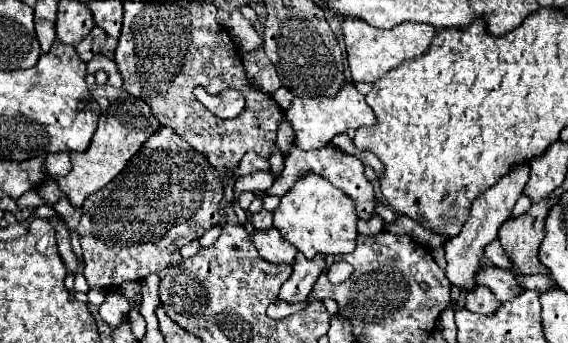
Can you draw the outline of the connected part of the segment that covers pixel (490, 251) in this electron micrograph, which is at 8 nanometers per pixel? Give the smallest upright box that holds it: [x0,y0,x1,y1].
[484,240,510,270]

